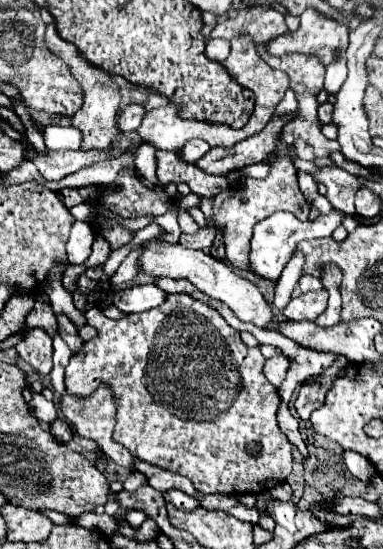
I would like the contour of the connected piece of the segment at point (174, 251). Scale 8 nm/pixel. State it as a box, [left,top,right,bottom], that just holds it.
[138,241,272,327]

